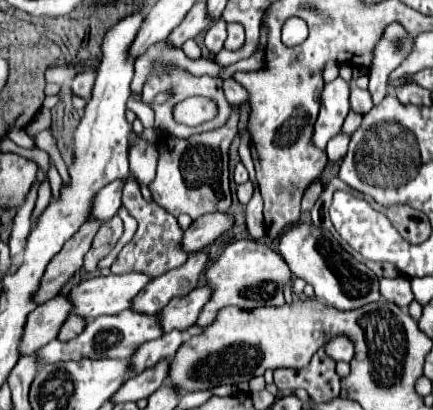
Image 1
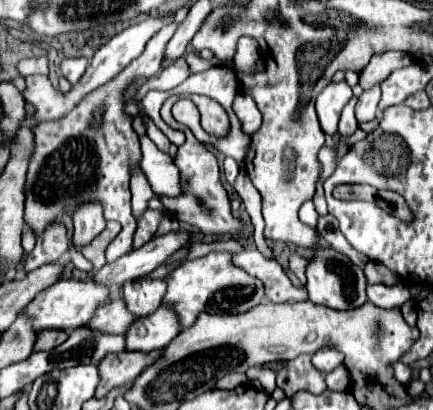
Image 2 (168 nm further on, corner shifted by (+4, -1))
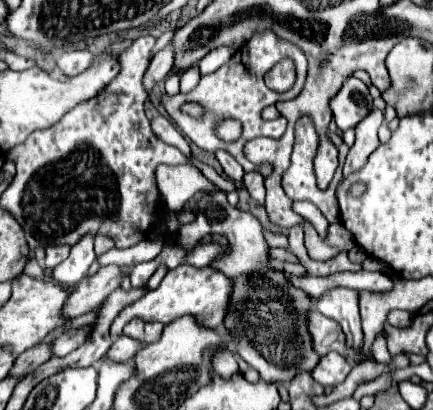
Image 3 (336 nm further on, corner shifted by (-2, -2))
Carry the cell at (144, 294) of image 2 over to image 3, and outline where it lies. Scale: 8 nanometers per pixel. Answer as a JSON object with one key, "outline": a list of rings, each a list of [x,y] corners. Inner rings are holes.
{"outline":[[[132,320],[124,326],[124,334],[126,336],[132,336],[136,340],[140,340],[142,344],[152,344],[156,340],[160,340],[160,334],[162,334],[162,324],[158,322],[144,322],[144,320]]]}

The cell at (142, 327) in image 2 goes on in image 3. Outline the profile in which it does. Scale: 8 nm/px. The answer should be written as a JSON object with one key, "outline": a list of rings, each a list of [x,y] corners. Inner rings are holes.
{"outline":[[[120,334],[120,336],[114,340],[112,348],[108,350],[108,358],[112,358],[112,360],[132,360],[140,348],[142,348],[142,346],[140,346],[140,340]]]}

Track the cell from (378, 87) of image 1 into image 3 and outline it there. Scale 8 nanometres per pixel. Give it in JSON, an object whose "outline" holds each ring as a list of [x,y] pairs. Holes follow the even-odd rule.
{"outline":[[[372,108],[368,112],[368,116],[356,126],[356,142],[348,152],[346,164],[344,164],[344,176],[348,172],[356,172],[364,166],[364,160],[368,160],[368,156],[378,148],[378,128],[384,122],[384,114],[380,108]]]}

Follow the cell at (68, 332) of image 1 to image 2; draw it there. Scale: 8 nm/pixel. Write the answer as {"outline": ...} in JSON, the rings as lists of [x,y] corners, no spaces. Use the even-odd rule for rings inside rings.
{"outline":[[[40,331],[38,335],[36,335],[36,341],[34,341],[34,351],[38,353],[38,351],[48,351],[48,349],[52,349],[52,347],[56,347],[58,343],[64,343],[64,339],[66,339],[68,335],[64,333],[64,331]]]}

